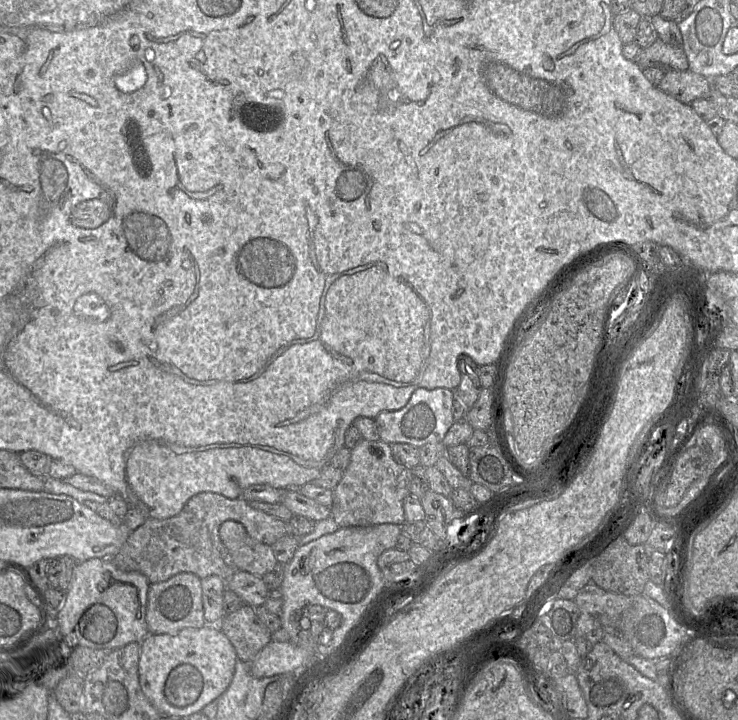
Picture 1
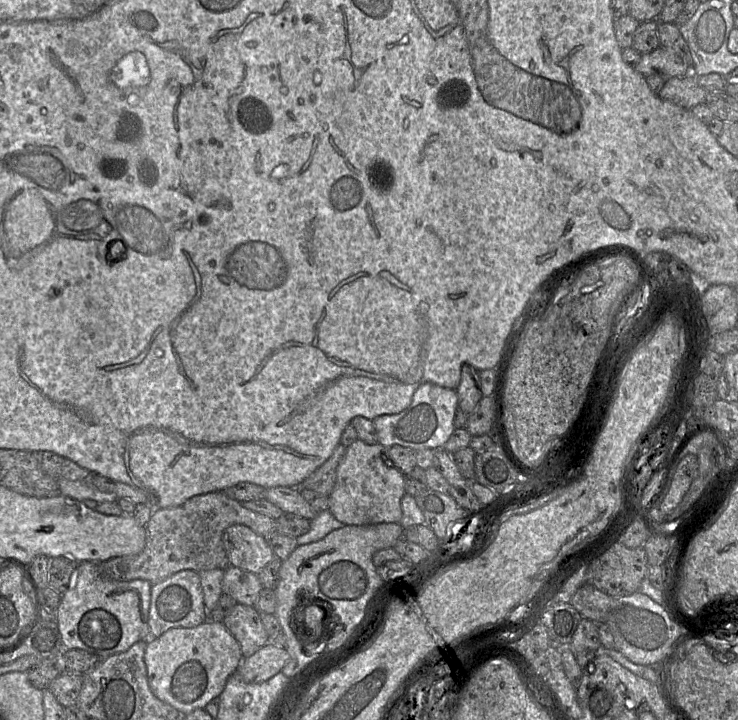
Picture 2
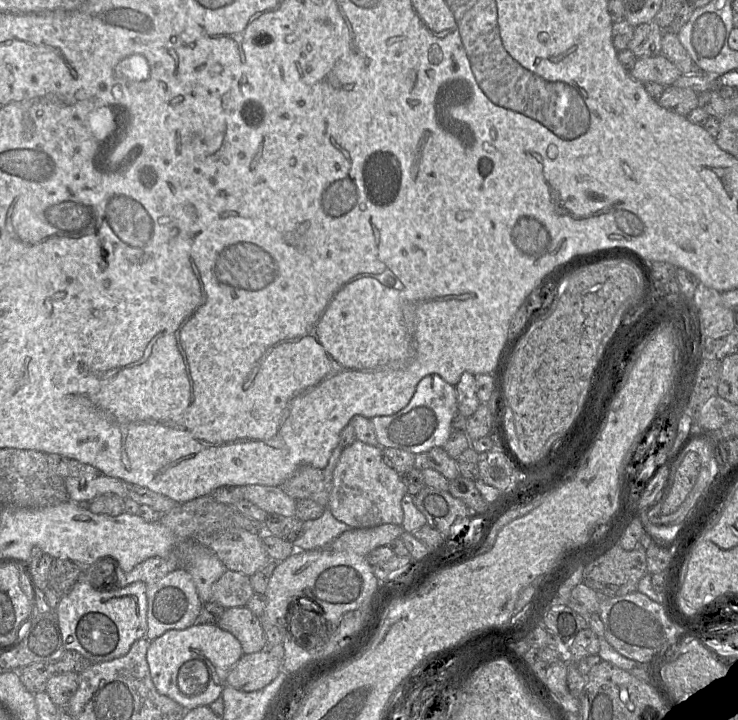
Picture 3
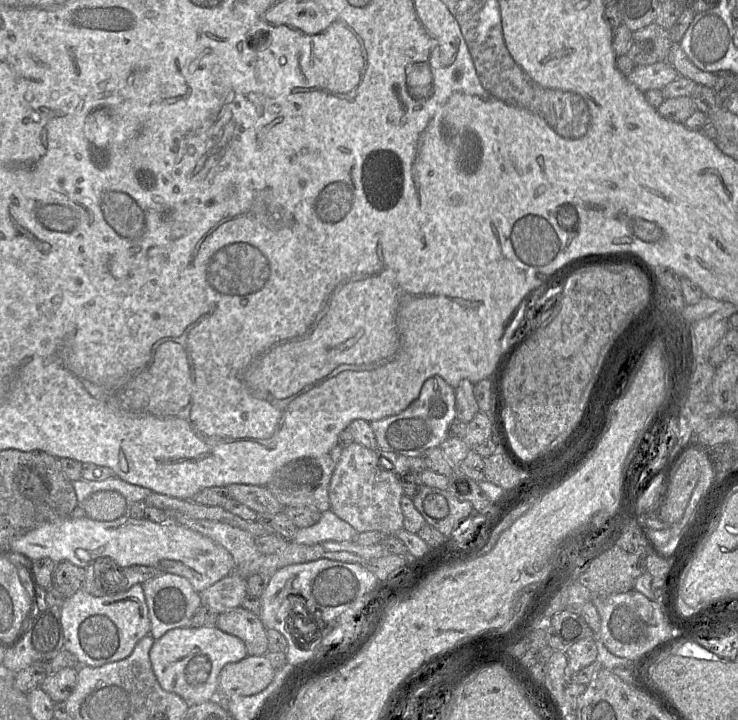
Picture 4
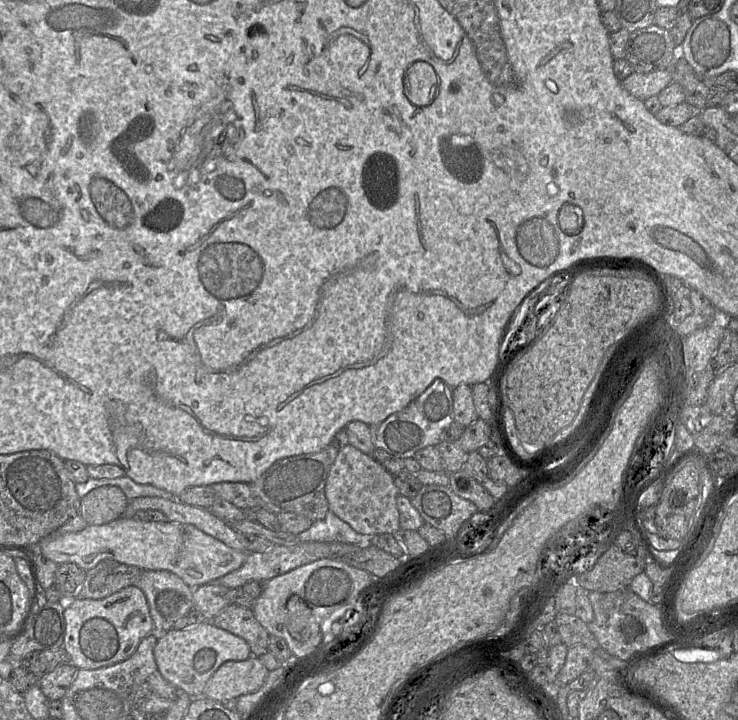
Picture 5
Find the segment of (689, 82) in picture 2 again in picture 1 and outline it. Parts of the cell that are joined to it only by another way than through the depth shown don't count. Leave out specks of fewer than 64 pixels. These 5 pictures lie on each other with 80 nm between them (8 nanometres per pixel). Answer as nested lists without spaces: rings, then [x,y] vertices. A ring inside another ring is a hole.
[[[689,69],[665,71],[658,88],[684,104],[710,95],[708,80]]]

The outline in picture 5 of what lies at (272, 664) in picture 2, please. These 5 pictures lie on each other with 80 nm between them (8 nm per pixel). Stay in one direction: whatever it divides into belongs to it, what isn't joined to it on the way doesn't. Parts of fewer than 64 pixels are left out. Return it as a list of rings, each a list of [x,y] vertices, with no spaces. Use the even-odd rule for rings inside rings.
[[[259,657],[223,663],[205,685],[203,697],[220,703],[235,701],[238,697],[257,691],[269,671]]]

